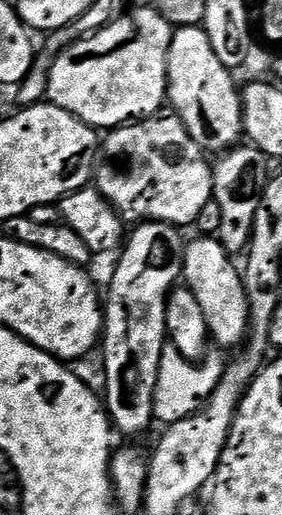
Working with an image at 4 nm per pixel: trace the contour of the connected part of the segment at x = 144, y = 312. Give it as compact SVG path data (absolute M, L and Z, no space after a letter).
M145 221L133 229L136 230L127 234L124 254L112 273L108 297L106 293L102 305L105 377L102 400L115 432L125 433L128 439L136 439L132 437L154 425L154 387L158 387L162 351L170 341L166 325L167 303L181 280L186 248L186 237L175 225Z

